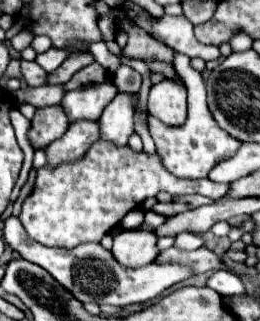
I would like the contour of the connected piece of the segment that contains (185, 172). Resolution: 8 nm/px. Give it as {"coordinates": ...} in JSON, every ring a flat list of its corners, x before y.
{"coordinates":[[174,53,174,67,176,67,178,75,182,75,186,89,188,89,188,119,180,127,168,127,168,125,160,123,156,117,150,117,150,135,156,143,156,153,162,161,162,165,166,167,166,171,170,171,172,175,179,178,205,178,216,163,230,159,236,153,236,149,240,147,240,141,236,141,226,131,222,131,218,127,218,123,212,119,208,105,206,105,204,81,202,81,200,73,192,69,190,57,186,57,182,53]]}

